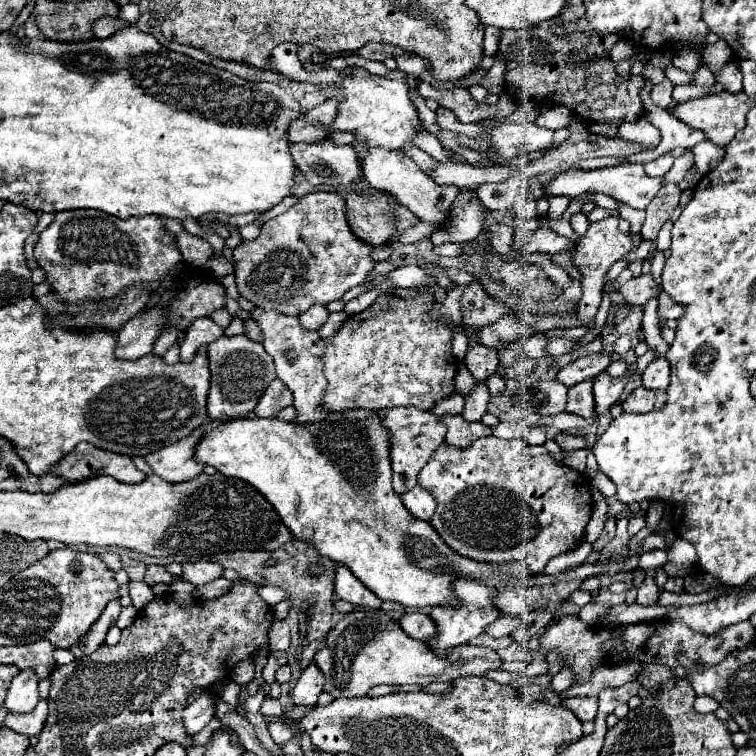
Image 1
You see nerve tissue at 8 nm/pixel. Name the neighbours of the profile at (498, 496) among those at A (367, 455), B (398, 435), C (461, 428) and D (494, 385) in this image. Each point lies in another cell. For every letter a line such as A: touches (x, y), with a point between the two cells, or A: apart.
A: touches (480, 560)
B: touches (427, 461)
C: touches (467, 446)
D: apart

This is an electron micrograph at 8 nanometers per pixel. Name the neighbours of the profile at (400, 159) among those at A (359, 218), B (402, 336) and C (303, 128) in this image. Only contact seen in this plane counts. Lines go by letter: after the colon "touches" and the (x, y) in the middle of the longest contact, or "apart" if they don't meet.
A: touches (388, 195)
B: apart
C: apart

